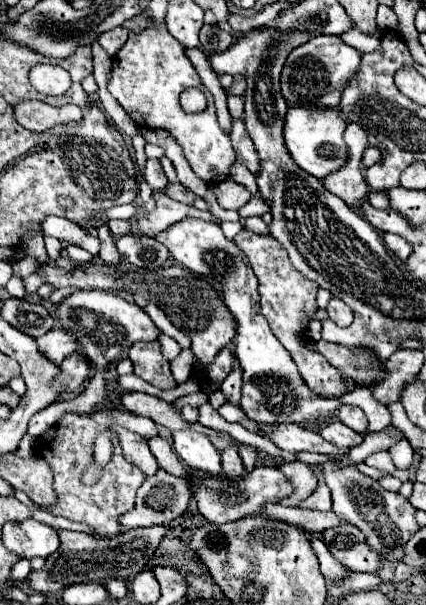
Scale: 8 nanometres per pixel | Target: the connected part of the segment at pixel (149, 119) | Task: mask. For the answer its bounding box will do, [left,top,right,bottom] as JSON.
[109,17,235,183]

